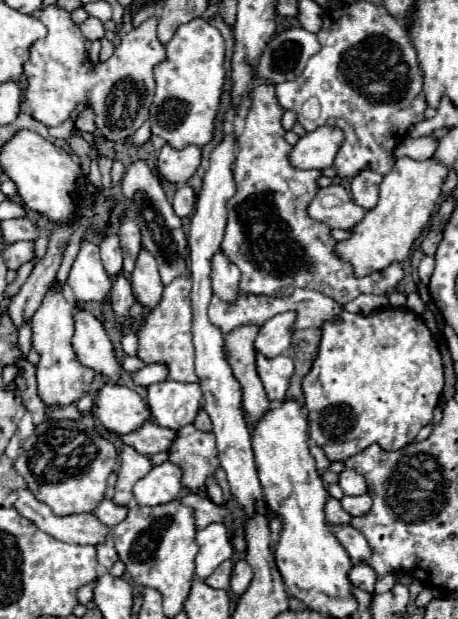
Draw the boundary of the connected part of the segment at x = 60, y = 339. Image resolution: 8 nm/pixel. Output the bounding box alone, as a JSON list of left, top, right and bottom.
[30,280,96,408]

